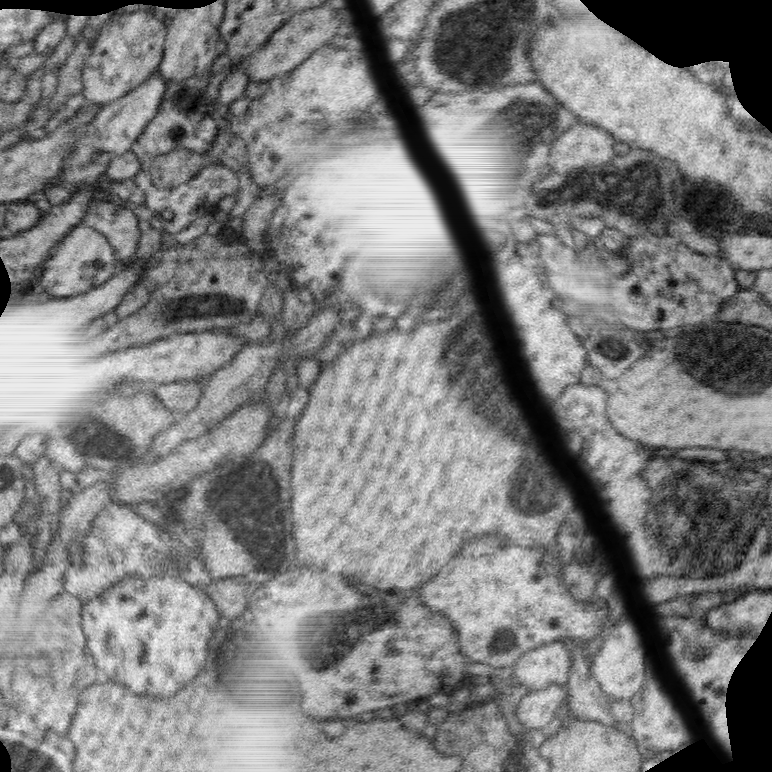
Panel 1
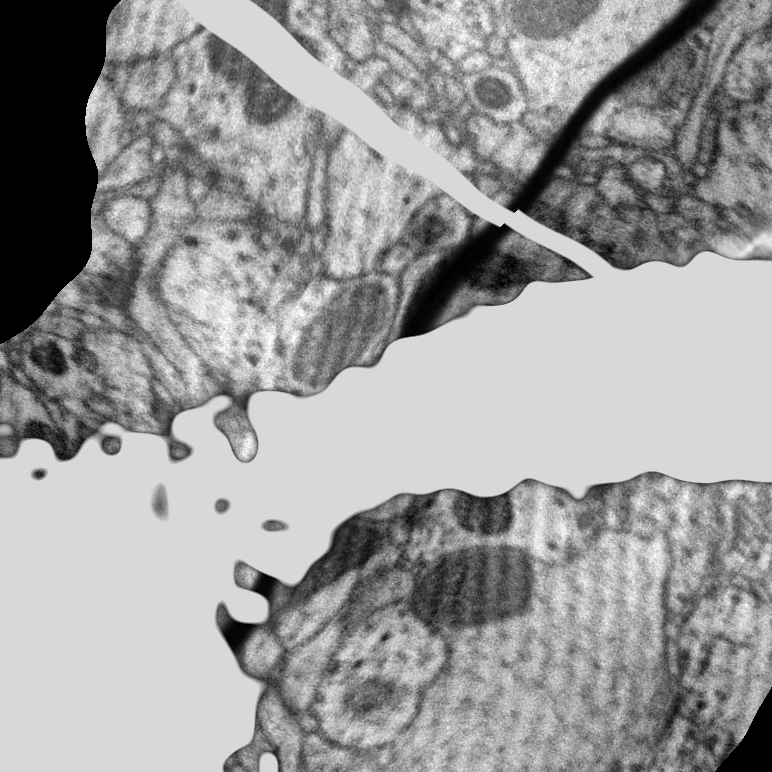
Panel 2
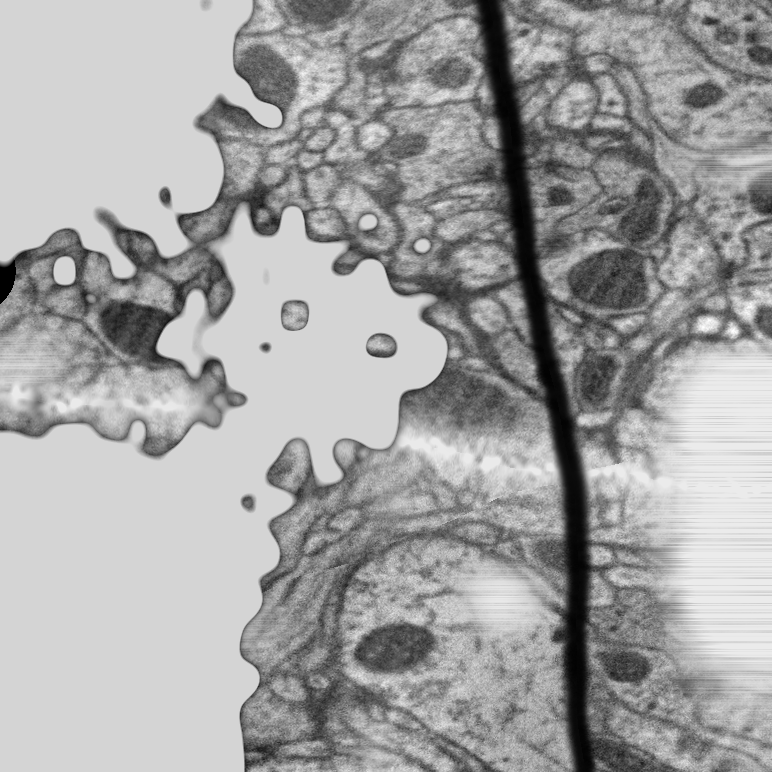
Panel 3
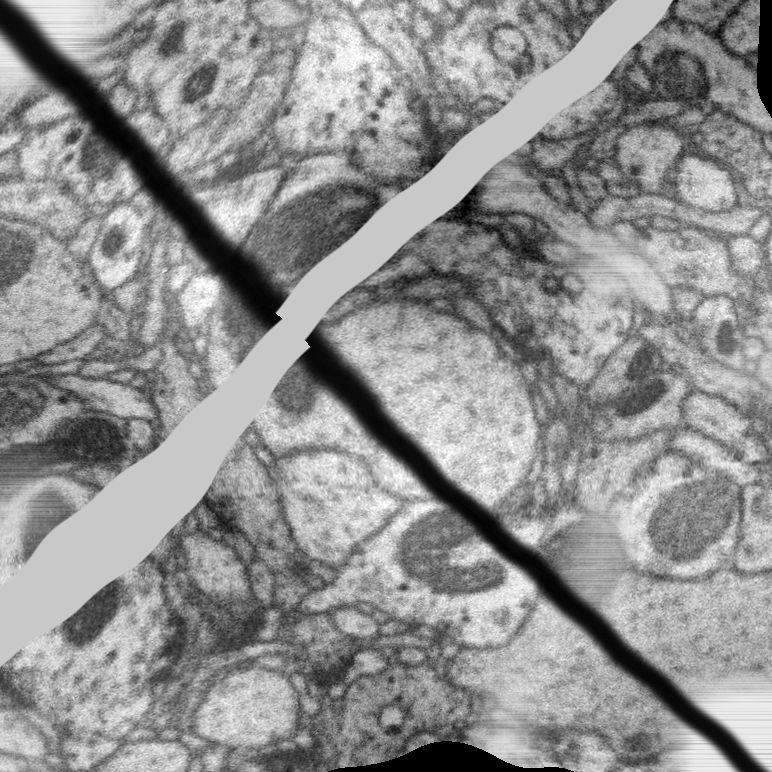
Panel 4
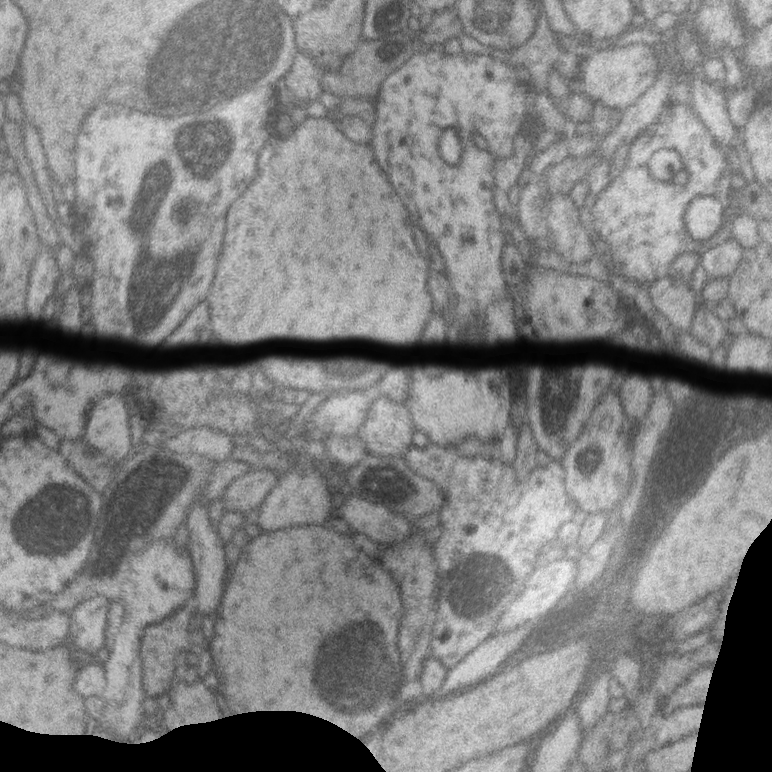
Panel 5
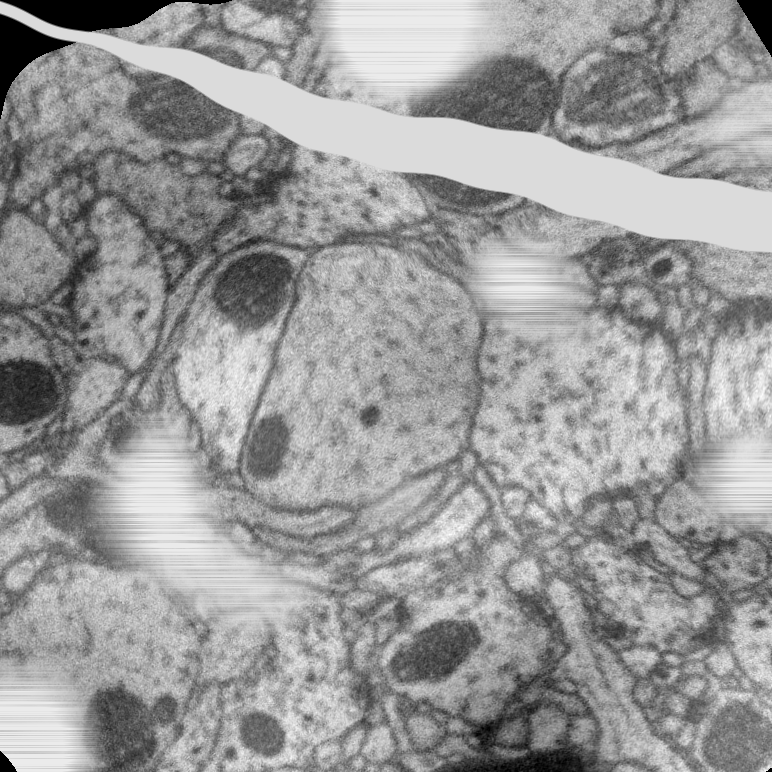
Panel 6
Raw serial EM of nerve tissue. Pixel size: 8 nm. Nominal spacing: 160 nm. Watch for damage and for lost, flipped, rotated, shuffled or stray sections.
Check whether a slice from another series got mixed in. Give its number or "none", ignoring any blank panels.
3

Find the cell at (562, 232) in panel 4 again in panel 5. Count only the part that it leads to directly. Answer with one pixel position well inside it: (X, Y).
(566, 234)

